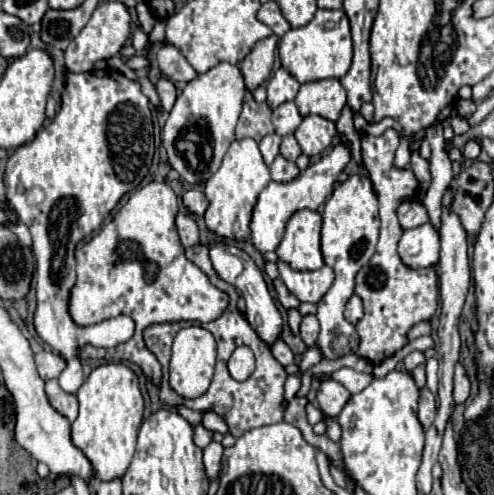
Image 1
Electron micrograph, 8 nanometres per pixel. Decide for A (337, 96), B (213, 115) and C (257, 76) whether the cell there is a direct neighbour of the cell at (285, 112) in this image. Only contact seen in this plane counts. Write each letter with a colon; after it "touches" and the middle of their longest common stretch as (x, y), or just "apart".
A: touches (297, 109)
B: apart
C: apart

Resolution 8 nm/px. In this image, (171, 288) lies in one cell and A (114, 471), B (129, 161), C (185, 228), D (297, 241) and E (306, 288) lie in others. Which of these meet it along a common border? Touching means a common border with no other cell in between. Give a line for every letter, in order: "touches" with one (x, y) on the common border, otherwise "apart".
A: touches (112, 362)
B: touches (102, 320)
C: touches (177, 231)
D: apart
E: apart

